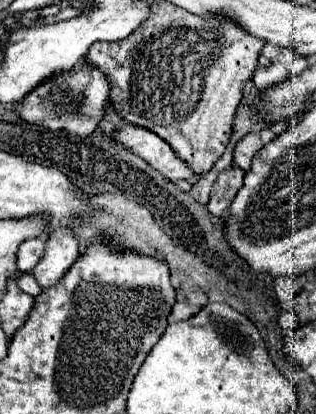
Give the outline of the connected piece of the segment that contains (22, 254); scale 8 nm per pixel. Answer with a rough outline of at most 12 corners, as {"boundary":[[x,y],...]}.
{"boundary":[[41,238],[25,240],[17,252],[21,272],[31,272],[45,252]]}

